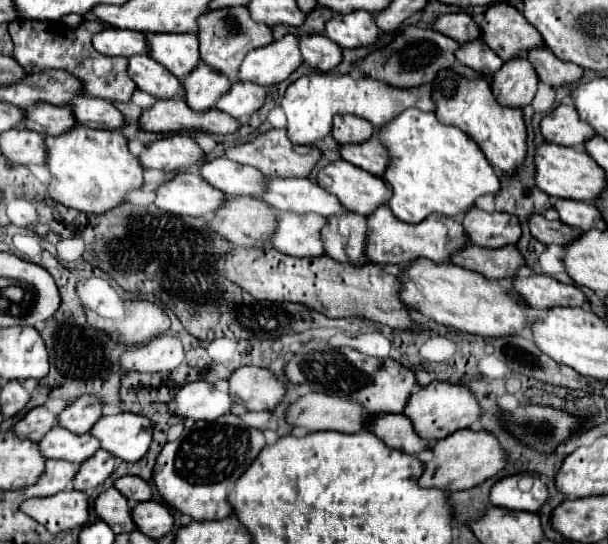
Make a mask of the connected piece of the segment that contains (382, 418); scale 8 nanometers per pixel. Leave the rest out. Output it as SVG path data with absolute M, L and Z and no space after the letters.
M403 413L375 415L369 423L369 431L371 429L389 447L401 449L409 455L417 455L419 451L429 451L431 449L431 443L427 443L425 439L421 439L415 433L413 423Z

